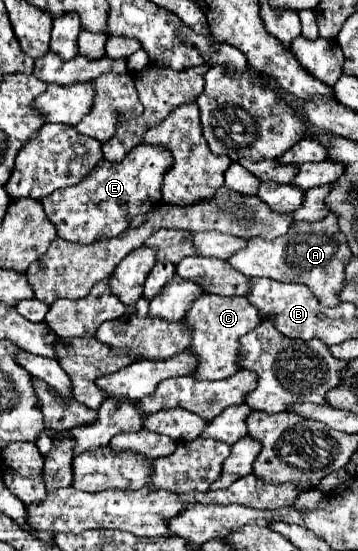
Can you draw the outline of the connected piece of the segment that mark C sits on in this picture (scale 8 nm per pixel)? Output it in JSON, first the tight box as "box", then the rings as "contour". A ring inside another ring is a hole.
{"box":[182,293,260,381],"contour":[[[202,293],[198,299],[192,301],[182,323],[192,333],[192,341],[188,349],[196,357],[196,369],[190,373],[190,377],[194,377],[196,381],[212,381],[212,379],[224,379],[238,371],[236,343],[242,335],[246,335],[248,331],[260,325],[260,315],[256,307],[252,307],[244,297],[238,295],[222,297],[222,295]]]}

